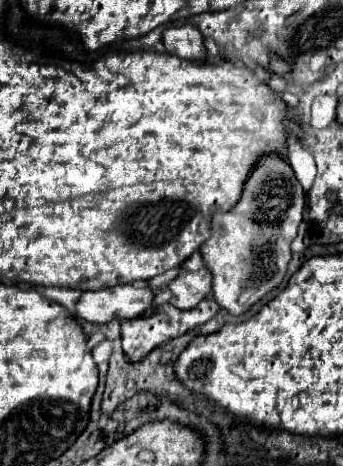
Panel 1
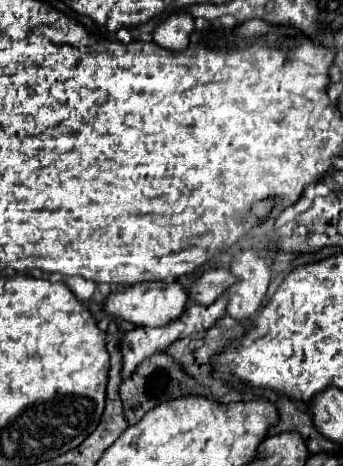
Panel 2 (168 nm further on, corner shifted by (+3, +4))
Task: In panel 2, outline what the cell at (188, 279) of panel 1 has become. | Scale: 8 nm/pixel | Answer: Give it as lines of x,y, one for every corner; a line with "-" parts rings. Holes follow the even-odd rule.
210,269
206,271
194,287
190,287
190,299
202,305
214,303
222,293
226,293
234,283
238,283
238,277
230,273
230,269

